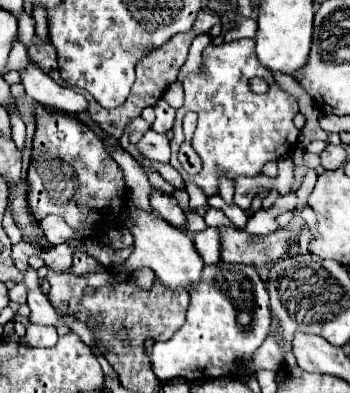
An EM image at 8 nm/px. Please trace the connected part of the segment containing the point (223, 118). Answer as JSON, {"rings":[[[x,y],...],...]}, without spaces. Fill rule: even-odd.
{"rings":[[[253,38],[233,40],[229,44],[213,46],[209,44],[203,50],[203,66],[197,74],[187,74],[183,80],[185,102],[177,110],[175,126],[173,126],[173,140],[171,140],[171,166],[183,176],[185,182],[197,184],[207,198],[219,194],[219,178],[225,176],[235,180],[239,176],[259,176],[263,166],[271,160],[281,160],[291,154],[297,146],[299,130],[293,124],[293,116],[299,112],[297,100],[279,88],[273,74],[259,66],[255,58],[255,42]],[[249,78],[265,78],[271,90],[267,94],[253,94],[249,90]],[[185,112],[197,112],[199,124],[191,138],[193,150],[203,160],[203,170],[195,176],[189,176],[179,160],[177,152],[181,142],[185,140],[181,120]]]}

